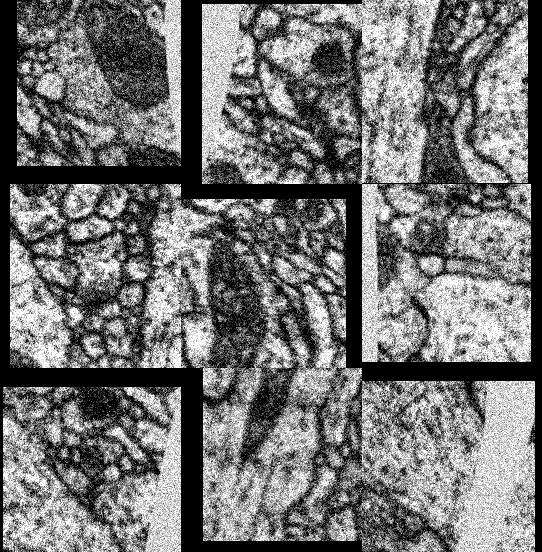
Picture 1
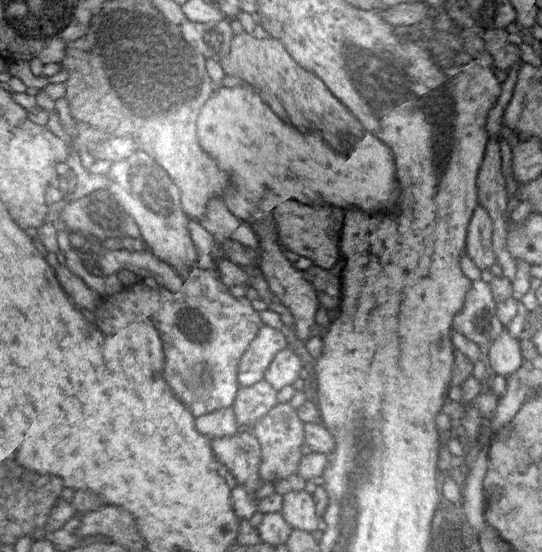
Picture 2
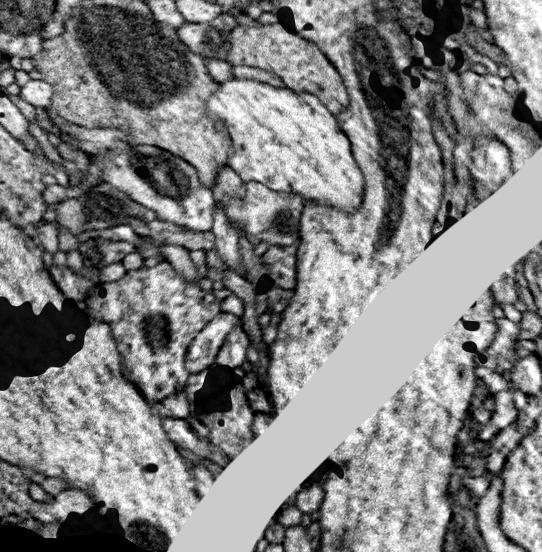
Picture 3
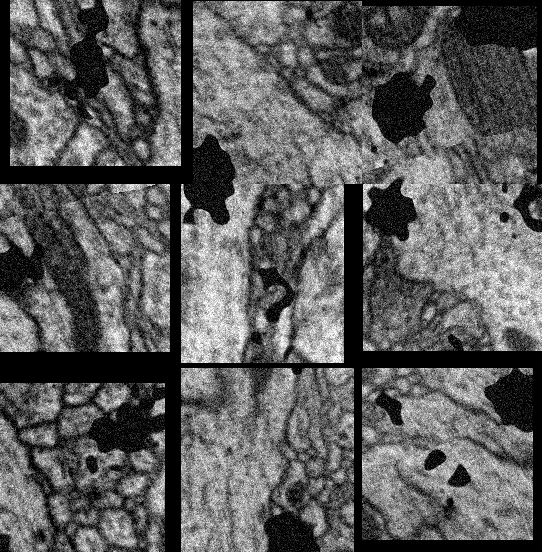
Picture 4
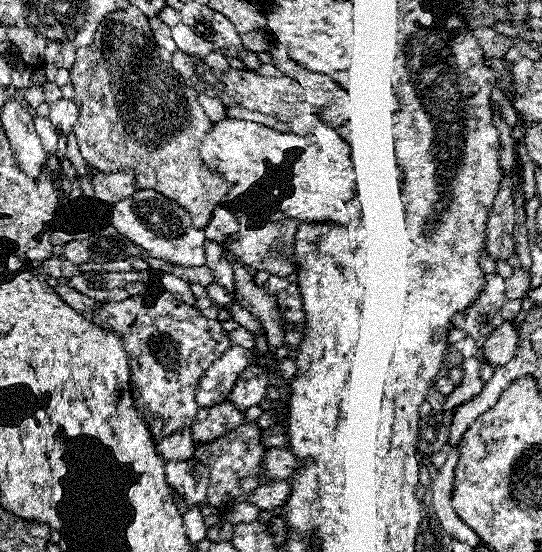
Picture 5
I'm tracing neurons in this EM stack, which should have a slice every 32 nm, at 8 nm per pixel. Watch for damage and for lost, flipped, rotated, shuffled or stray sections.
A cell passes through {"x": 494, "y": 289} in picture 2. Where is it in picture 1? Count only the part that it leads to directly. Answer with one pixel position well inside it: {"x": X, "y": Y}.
{"x": 354, "y": 473}

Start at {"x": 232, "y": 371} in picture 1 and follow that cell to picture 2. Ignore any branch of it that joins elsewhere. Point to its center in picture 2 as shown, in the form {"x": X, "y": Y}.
{"x": 285, "y": 180}

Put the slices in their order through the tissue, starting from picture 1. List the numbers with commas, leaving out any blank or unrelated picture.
1, 3, 5, 4, 2

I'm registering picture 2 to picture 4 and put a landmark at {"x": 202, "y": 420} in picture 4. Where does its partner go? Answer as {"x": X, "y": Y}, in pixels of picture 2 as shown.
{"x": 382, "y": 236}

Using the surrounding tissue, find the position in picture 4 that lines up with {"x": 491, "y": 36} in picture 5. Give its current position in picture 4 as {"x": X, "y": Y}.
{"x": 111, "y": 227}

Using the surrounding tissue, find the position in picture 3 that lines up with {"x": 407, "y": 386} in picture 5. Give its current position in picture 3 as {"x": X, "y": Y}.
{"x": 440, "y": 419}

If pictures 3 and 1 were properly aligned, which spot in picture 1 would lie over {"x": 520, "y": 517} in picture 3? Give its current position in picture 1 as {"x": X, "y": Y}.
{"x": 494, "y": 134}

